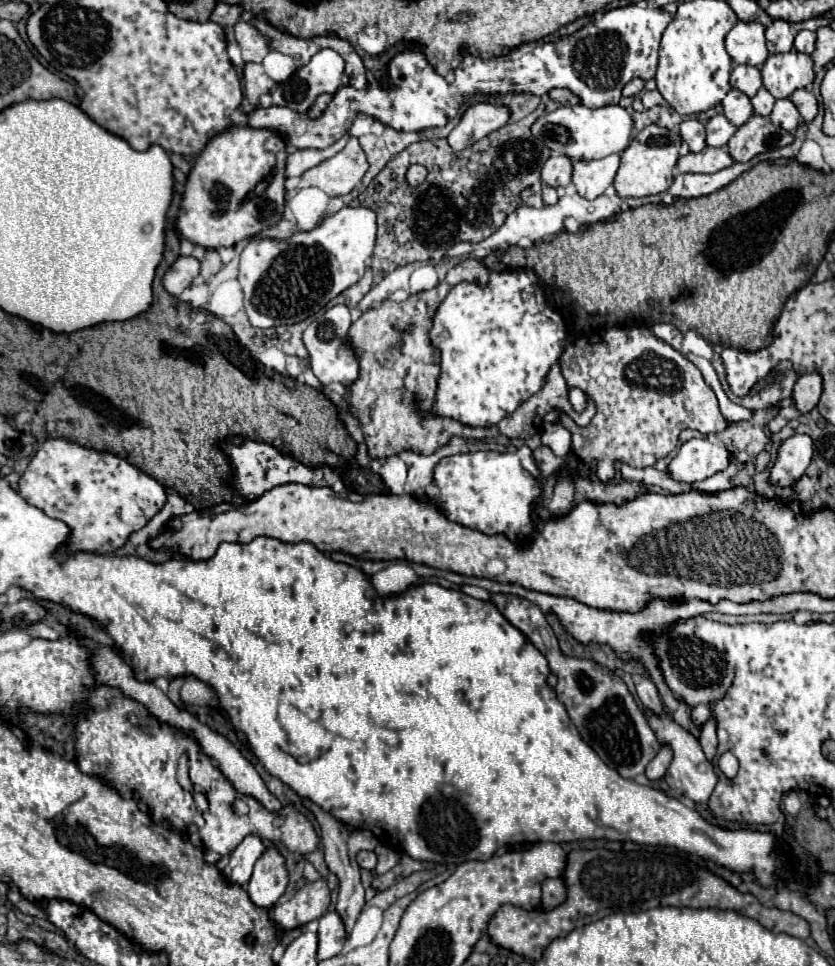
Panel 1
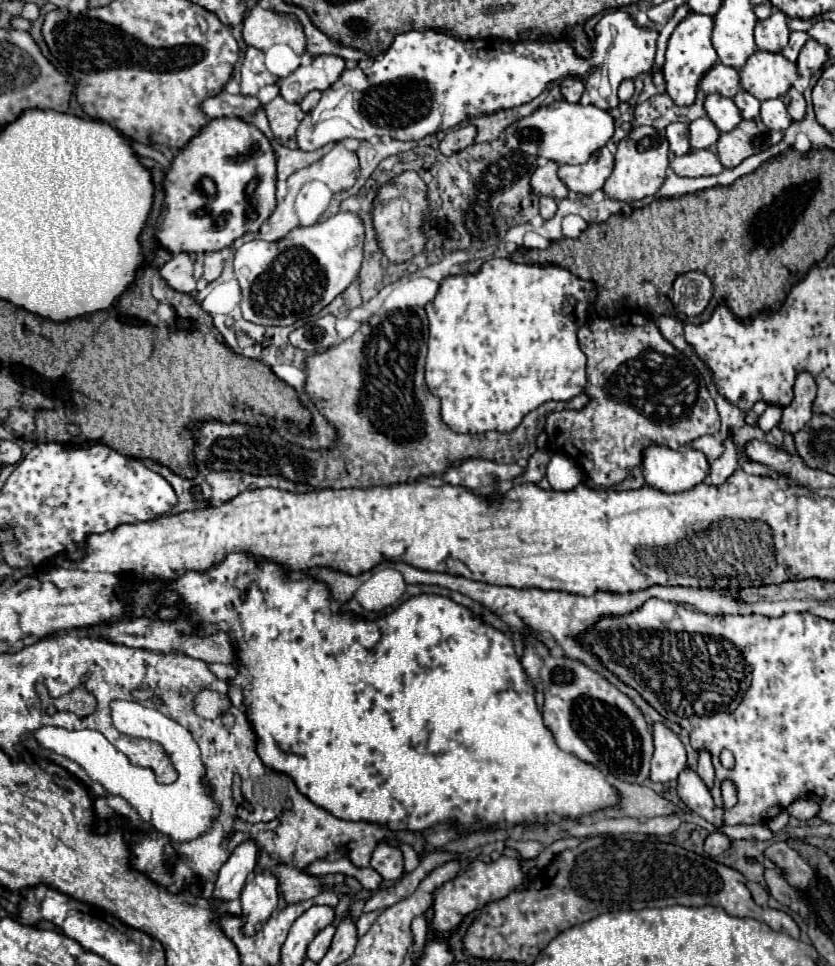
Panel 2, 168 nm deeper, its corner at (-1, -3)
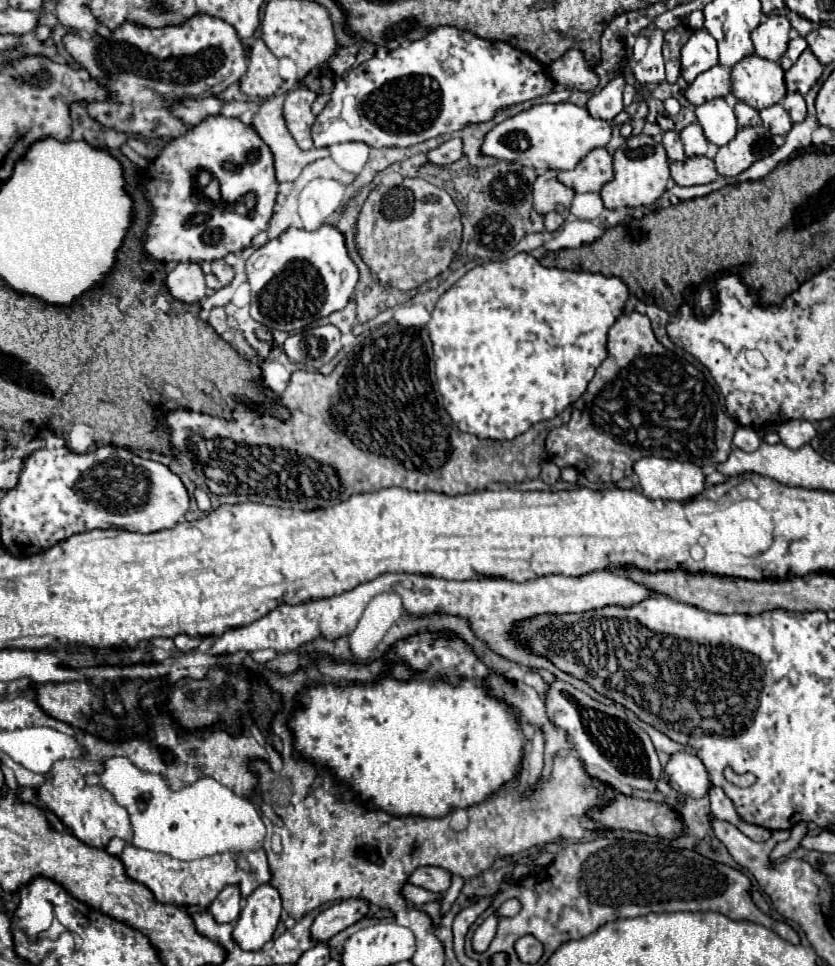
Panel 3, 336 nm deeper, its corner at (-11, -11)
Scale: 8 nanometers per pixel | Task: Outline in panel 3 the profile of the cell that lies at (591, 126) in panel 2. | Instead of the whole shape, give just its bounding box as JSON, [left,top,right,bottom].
[481,102,611,170]

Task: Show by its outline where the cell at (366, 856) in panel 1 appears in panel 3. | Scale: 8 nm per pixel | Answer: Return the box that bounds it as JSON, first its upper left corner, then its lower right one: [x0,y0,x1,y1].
[409,866,451,894]

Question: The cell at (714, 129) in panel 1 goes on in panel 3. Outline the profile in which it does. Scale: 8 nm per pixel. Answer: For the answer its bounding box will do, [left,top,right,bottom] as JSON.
[681,124,709,156]

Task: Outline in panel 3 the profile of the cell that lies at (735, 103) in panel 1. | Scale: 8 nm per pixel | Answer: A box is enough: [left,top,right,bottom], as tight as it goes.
[695,98,739,146]

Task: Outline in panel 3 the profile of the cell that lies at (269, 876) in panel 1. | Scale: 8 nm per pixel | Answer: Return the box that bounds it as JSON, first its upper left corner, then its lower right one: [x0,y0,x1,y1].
[233,884,281,950]

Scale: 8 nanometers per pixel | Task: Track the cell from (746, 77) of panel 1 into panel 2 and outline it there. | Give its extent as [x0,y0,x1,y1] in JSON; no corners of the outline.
[699,62,739,98]

